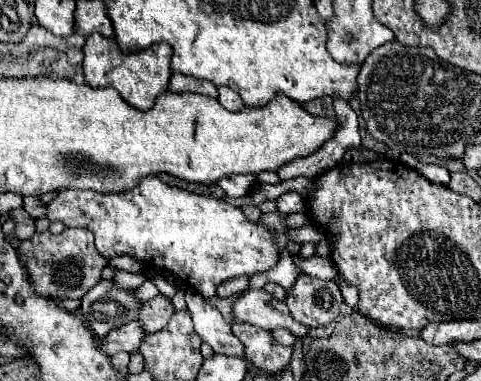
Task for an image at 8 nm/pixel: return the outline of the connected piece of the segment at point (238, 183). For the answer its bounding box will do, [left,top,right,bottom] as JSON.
[217,174,255,198]

